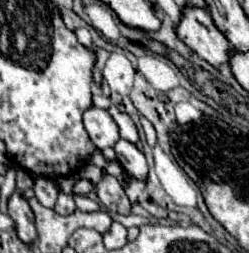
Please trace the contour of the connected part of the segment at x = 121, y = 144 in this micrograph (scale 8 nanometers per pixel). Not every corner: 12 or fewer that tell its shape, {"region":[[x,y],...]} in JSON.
{"region":[[125,138],[115,144],[119,164],[135,178],[147,178],[147,160]]}

